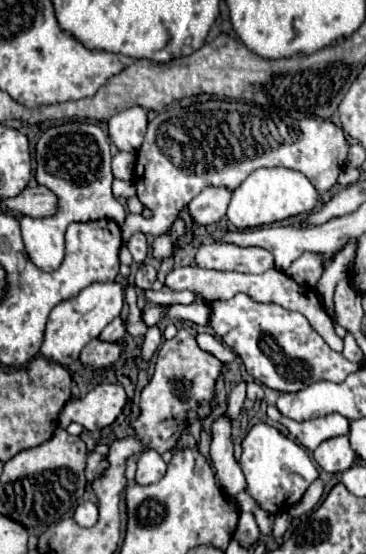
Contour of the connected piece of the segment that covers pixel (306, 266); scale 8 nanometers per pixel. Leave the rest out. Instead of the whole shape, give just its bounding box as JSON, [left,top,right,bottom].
[286,254,326,286]

